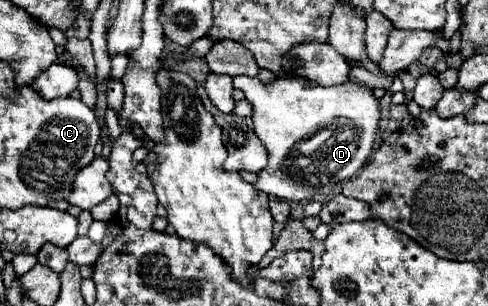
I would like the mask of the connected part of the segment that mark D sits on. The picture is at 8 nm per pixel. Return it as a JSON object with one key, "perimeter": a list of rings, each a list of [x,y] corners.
{"perimeter":[[[238,75],[234,77],[234,87],[242,89],[246,101],[252,105],[254,133],[260,137],[260,143],[268,153],[268,165],[258,173],[254,183],[258,191],[284,201],[304,201],[314,195],[330,193],[334,187],[332,181],[338,183],[342,179],[352,179],[368,161],[378,131],[380,103],[374,97],[374,89],[354,77],[346,77],[344,83],[332,87],[306,87],[304,79],[276,77],[270,83],[262,83],[258,77]]]}

